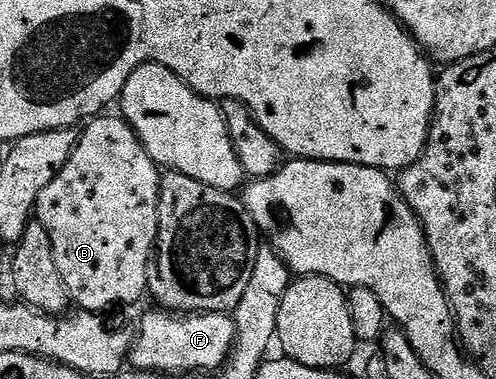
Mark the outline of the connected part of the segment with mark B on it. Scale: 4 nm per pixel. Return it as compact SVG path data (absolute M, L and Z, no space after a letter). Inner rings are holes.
M103 113L82 128L79 143L67 164L41 189L34 218L45 225L53 245L53 257L76 308L107 313L118 303L135 303L149 291L149 272L159 242L159 181L161 168L149 157L143 142L126 119Z

